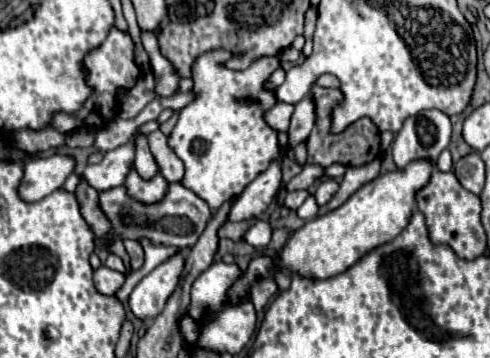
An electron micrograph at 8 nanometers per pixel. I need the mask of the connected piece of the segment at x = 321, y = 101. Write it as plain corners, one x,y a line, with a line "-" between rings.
314,86
312,96
314,96
314,102
316,102
316,124
314,124
312,134
306,140
306,144
308,144
308,164
318,164
322,168
328,168
334,162
344,164
344,166
348,166
348,164
350,166
364,166
378,156
378,152
380,152
380,132
372,124
370,118
356,120
354,124
350,124
340,134
330,132
330,114
338,104
342,104
342,92
338,88

